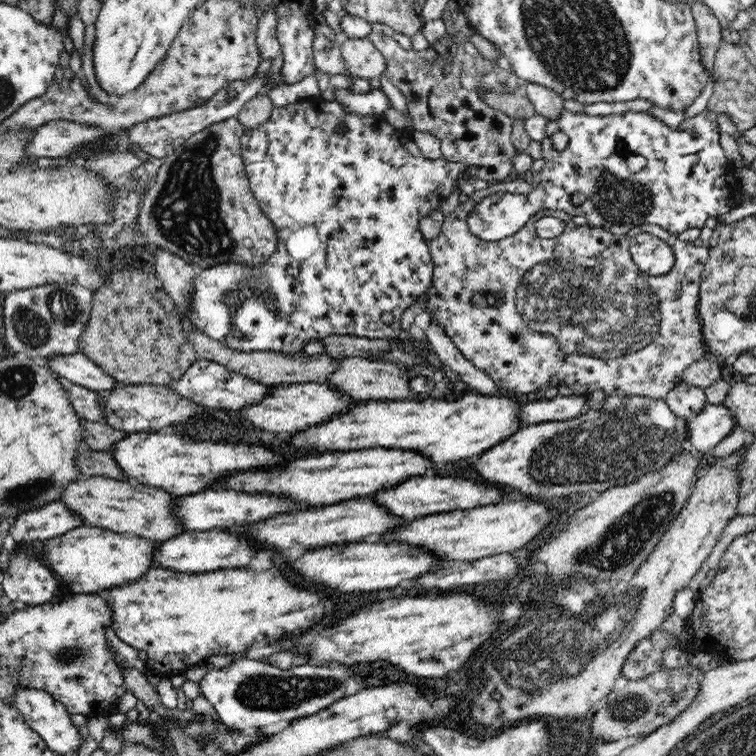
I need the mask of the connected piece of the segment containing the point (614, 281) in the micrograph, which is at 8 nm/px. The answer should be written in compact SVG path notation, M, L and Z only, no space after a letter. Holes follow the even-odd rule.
M513 177L510 180L507 181L498 181L493 182L489 184L489 187L480 191L474 192L472 196L466 200L462 205L458 206L457 210L455 212L452 212L452 214L448 214L448 216L445 216L443 221L443 226L440 234L436 236L436 238L432 238L429 240L429 252L432 258L432 263L435 268L432 270L432 280L430 280L430 283L428 284L428 288L424 290L424 294L420 296L420 298L416 298L414 300L414 303L418 302L420 299L424 303L424 312L429 316L431 319L430 324L436 324L441 327L441 330L444 330L444 333L452 339L452 343L454 343L454 347L456 349L460 350L460 353L476 367L476 369L484 371L494 382L496 383L496 386L500 388L502 391L504 391L508 395L518 396L522 398L536 398L538 395L538 392L541 392L544 388L544 386L550 381L550 378L553 376L558 378L559 382L562 382L566 386L570 387L573 390L574 395L580 395L580 396L587 396L591 392L596 392L596 390L601 390L604 398L608 397L622 397L622 399L630 399L632 397L648 397L650 399L664 399L666 400L667 394L669 390L672 390L674 386L678 382L680 382L680 378L683 376L683 372L690 366L693 362L699 361L702 358L708 358L709 360L713 360L712 358L706 357L706 349L704 349L704 343L702 343L703 339L703 327L700 321L700 317L698 317L698 313L696 313L696 296L698 295L698 288L700 288L700 274L702 272L702 269L704 269L705 263L708 261L709 258L709 248L704 248L704 246L693 246L692 242L690 241L680 241L679 239L676 239L674 235L670 234L670 232L667 232L666 230L663 230L662 228L659 228L656 225L642 225L642 226L636 226L635 228L632 228L627 234L624 235L614 235L610 232L606 231L605 229L594 227L594 226L576 226L574 222L572 221L572 218L568 214L558 214L558 217L564 221L564 224L566 225L566 228L560 236L554 239L540 239L535 234L535 223L543 218L545 215L548 215L549 212L546 210L540 210L539 212L536 212L530 219L527 224L524 224L520 228L520 231L517 234L514 234L513 236L510 236L508 238L494 241L494 242L488 242L480 240L478 237L474 237L469 230L468 227L468 216L472 214L472 210L474 210L474 207L478 206L484 198L488 198L488 196L494 196L496 194L504 194L506 192L512 193L512 194L521 194L522 196L526 196L530 194L532 191L532 185L530 182L525 182L523 177ZM641 233L648 233L652 234L654 236L660 237L666 244L668 244L668 247L674 252L675 257L675 264L672 270L668 270L666 274L660 274L660 276L652 276L648 274L647 272L644 272L640 270L640 268L636 265L636 262L633 262L633 259L631 258L631 253L629 252L629 244L631 243L632 238L634 236L641 234Z

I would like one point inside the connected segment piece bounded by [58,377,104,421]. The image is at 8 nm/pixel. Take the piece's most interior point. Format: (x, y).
(84, 401)

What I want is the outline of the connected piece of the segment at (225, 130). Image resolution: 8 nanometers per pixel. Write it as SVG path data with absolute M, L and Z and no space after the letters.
M236 117L211 124L193 134L179 149L162 158L162 166L148 190L143 194L138 218L139 231L151 246L156 245L182 258L196 268L210 269L224 264L266 266L278 250L274 224L262 213L249 186L249 178L241 155L244 127Z

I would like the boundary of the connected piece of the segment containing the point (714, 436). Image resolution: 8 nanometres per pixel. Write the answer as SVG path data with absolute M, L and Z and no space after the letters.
M707 403L705 407L688 421L688 442L691 450L699 453L714 448L728 436L728 432L737 424L732 411L724 405Z

